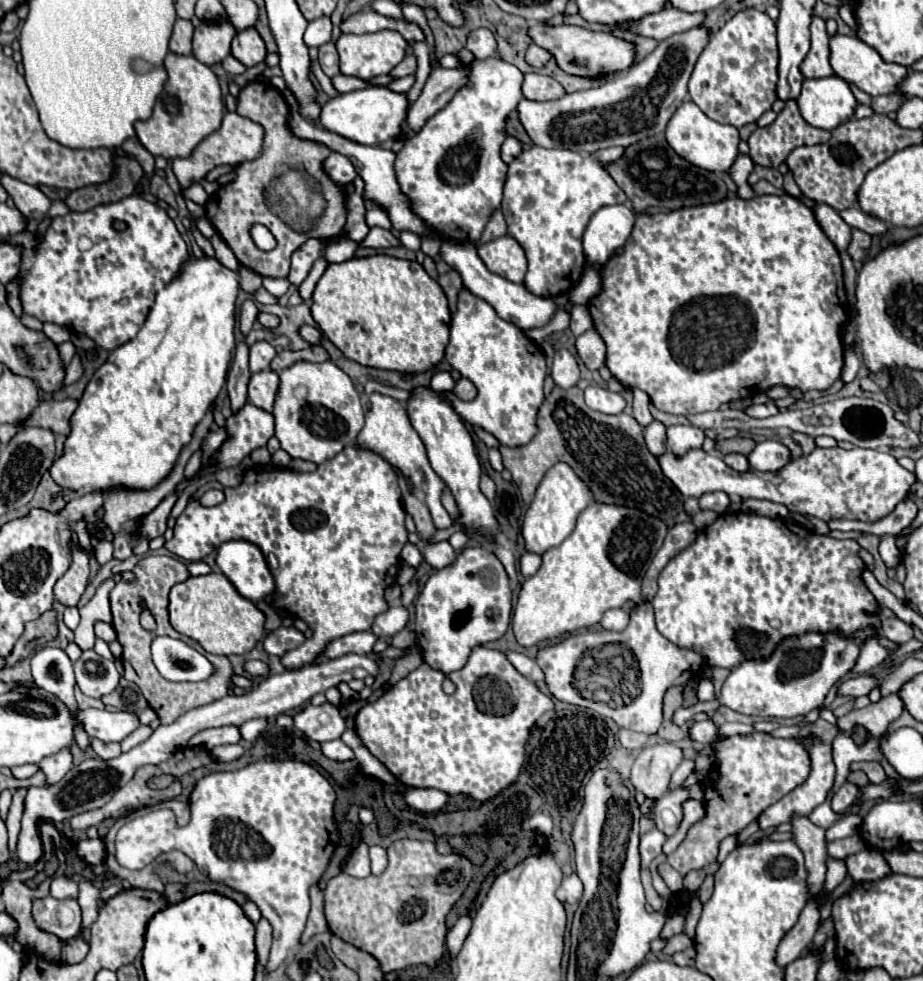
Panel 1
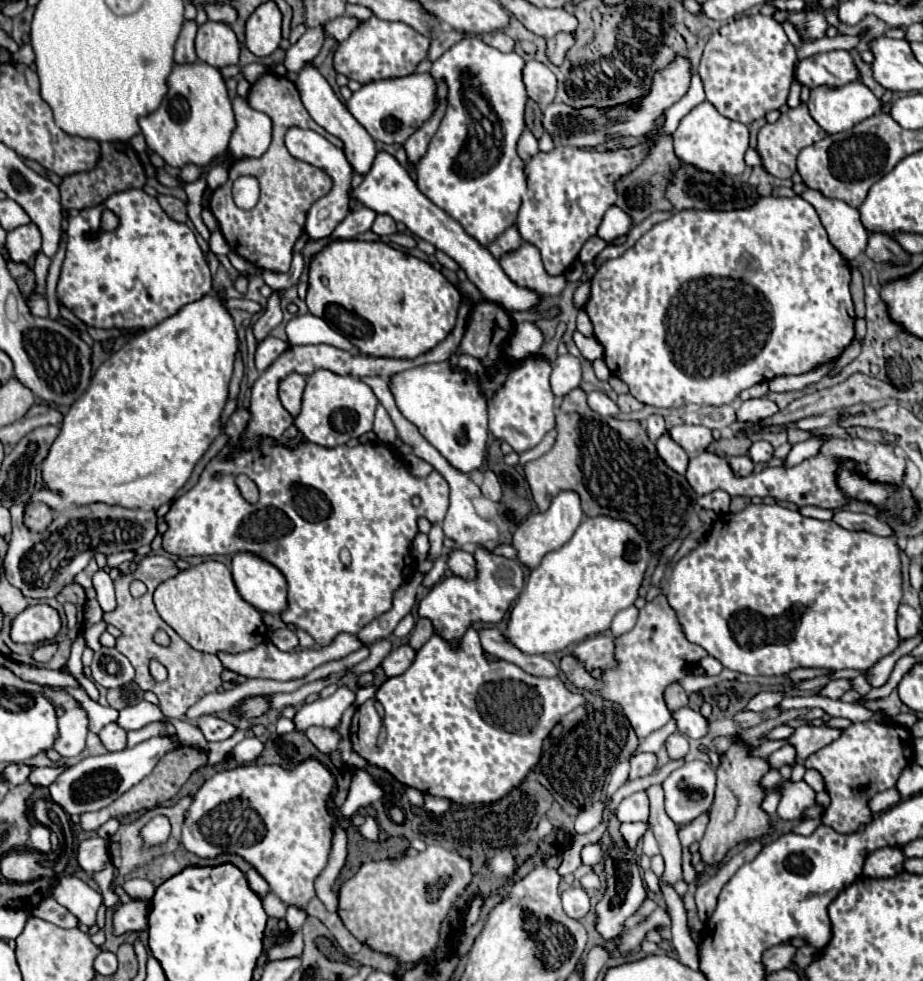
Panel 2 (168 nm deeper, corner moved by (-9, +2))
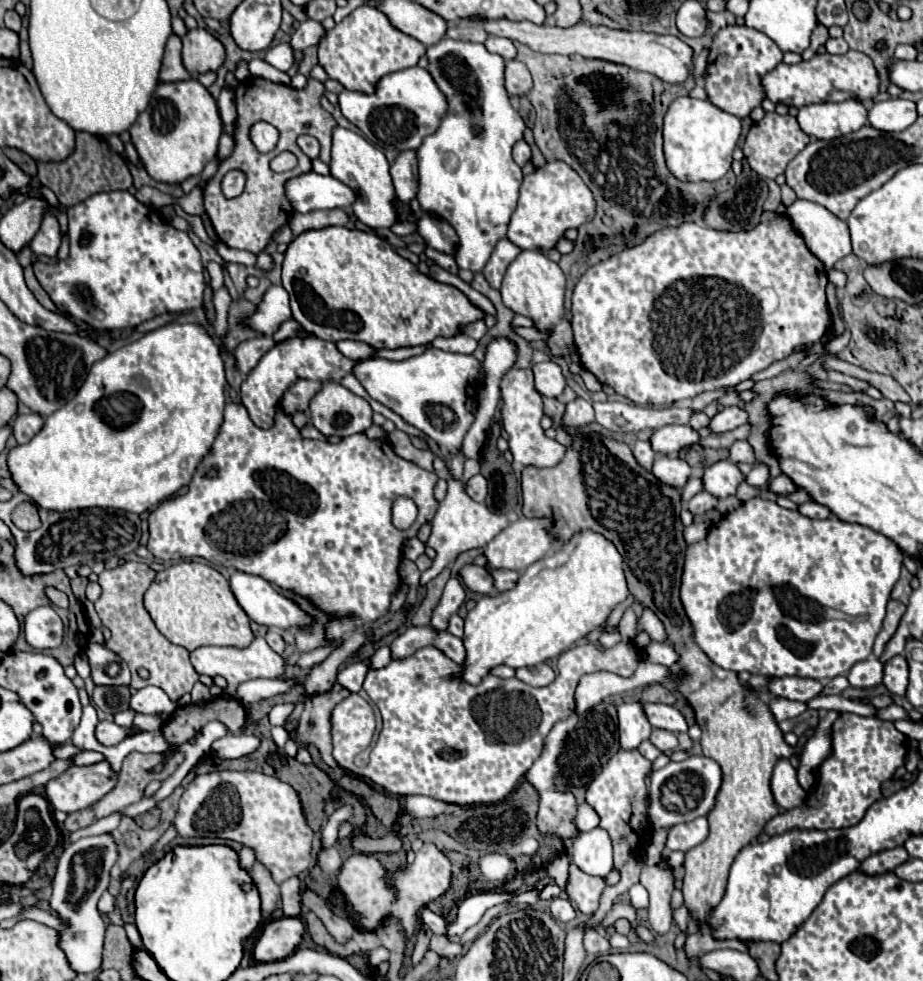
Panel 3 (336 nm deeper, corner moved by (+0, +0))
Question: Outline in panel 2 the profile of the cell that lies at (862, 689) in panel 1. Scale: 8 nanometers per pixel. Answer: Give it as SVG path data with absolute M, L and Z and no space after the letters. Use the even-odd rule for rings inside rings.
M832 680L820 690L818 696L826 696L826 698L832 698L832 700L838 700L846 690L850 690L850 682L848 680Z

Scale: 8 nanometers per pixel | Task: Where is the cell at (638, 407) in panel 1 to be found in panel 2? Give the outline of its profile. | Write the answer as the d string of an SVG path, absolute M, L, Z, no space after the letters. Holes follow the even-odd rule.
M650 416L648 422L646 422L646 432L648 432L648 438L650 438L652 442L656 442L656 440L666 432L664 418L662 418L662 416Z

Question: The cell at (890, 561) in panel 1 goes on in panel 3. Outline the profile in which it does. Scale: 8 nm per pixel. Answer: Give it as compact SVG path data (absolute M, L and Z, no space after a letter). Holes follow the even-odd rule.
M875 656L863 660L863 662L857 662L851 670L849 670L849 684L855 686L855 688L873 688L877 684L881 684L883 680L883 662Z

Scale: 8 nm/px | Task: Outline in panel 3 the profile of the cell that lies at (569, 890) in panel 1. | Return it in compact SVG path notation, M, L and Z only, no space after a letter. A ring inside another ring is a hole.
M553 898L551 900L551 914L559 922L571 922L575 920L575 908L567 898Z

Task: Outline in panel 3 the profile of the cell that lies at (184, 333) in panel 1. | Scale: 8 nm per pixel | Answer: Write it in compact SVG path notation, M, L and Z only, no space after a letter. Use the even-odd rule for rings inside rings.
M173 322L173 324L161 326L161 328L145 334L143 338L139 338L127 346L121 346L119 350L107 354L103 360L95 362L87 380L75 394L75 398L71 402L67 402L67 406L61 406L55 414L51 414L45 420L43 430L39 434L35 434L35 438L31 438L31 442L17 446L9 452L9 458L7 458L9 470L11 470L13 480L19 486L19 490L25 492L39 508L67 512L67 510L83 510L83 508L99 506L99 508L119 508L119 510L141 514L141 512L157 506L159 502L167 500L169 496L173 496L181 486L189 484L191 474L195 472L195 466L201 462L201 458L211 448L211 442L215 440L215 434L223 422L223 406L225 406L225 366L223 366L223 358L221 358L215 338L201 324Z

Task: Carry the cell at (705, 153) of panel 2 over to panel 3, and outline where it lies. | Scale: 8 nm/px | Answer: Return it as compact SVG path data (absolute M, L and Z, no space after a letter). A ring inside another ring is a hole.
M689 96L677 98L667 114L663 126L665 160L671 174L679 180L719 180L731 170L731 154L741 134L741 120L727 114L707 100Z

